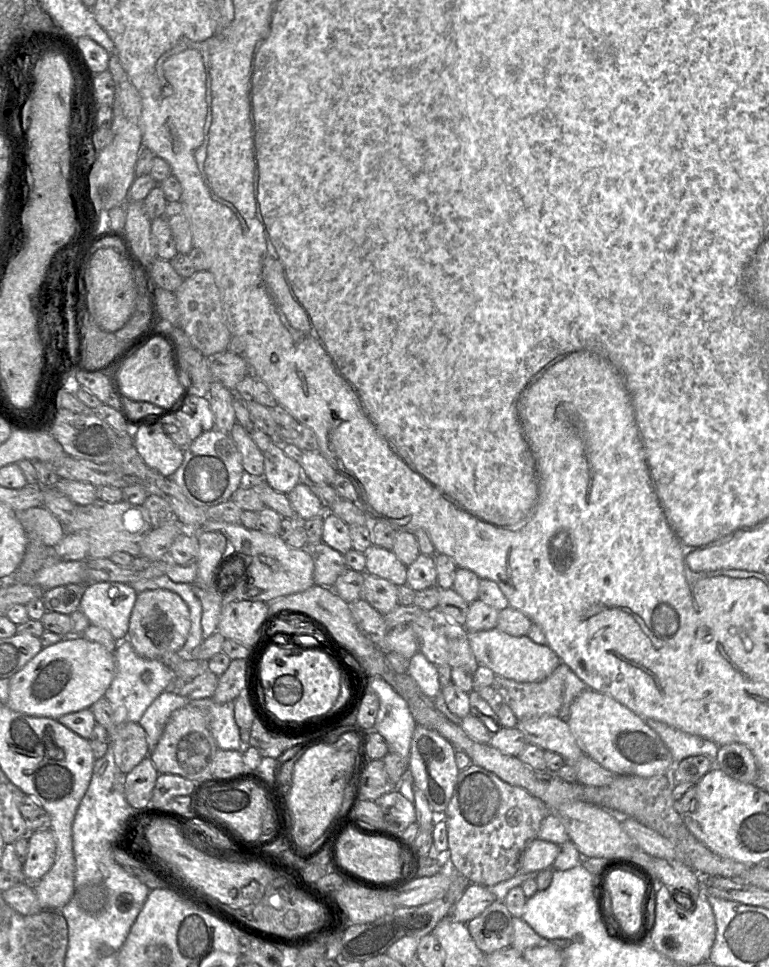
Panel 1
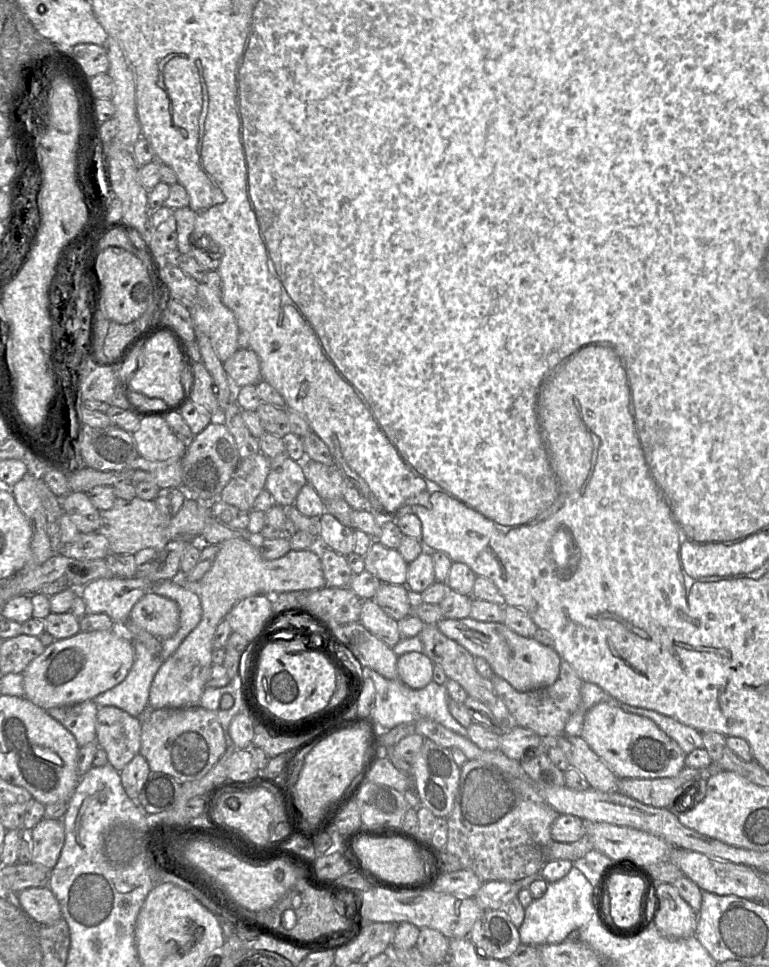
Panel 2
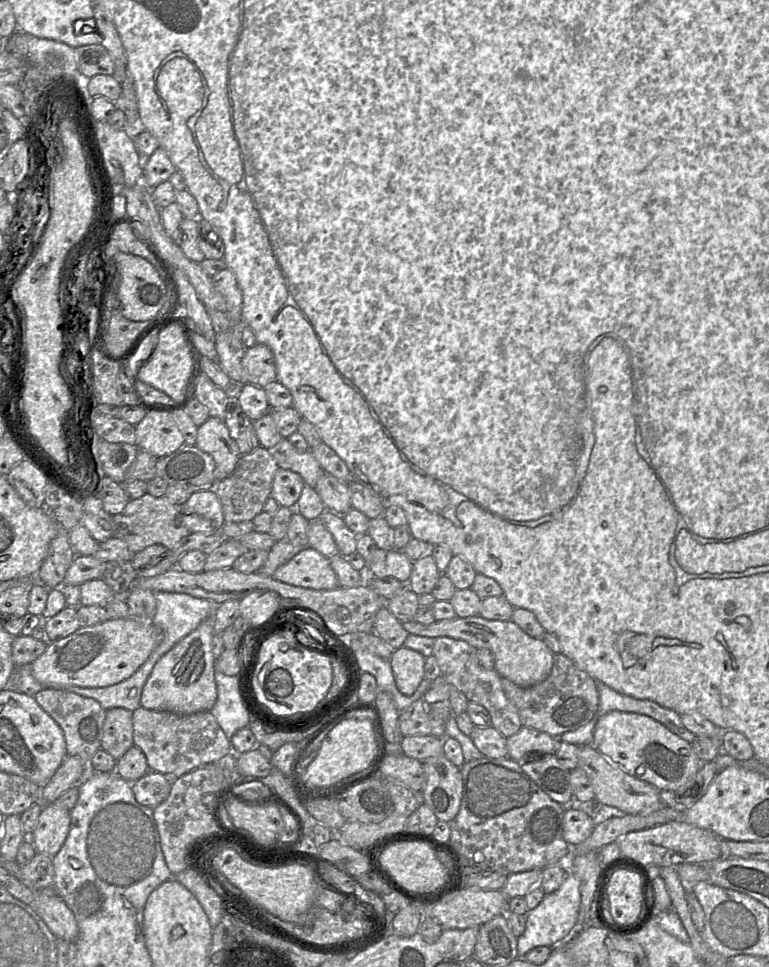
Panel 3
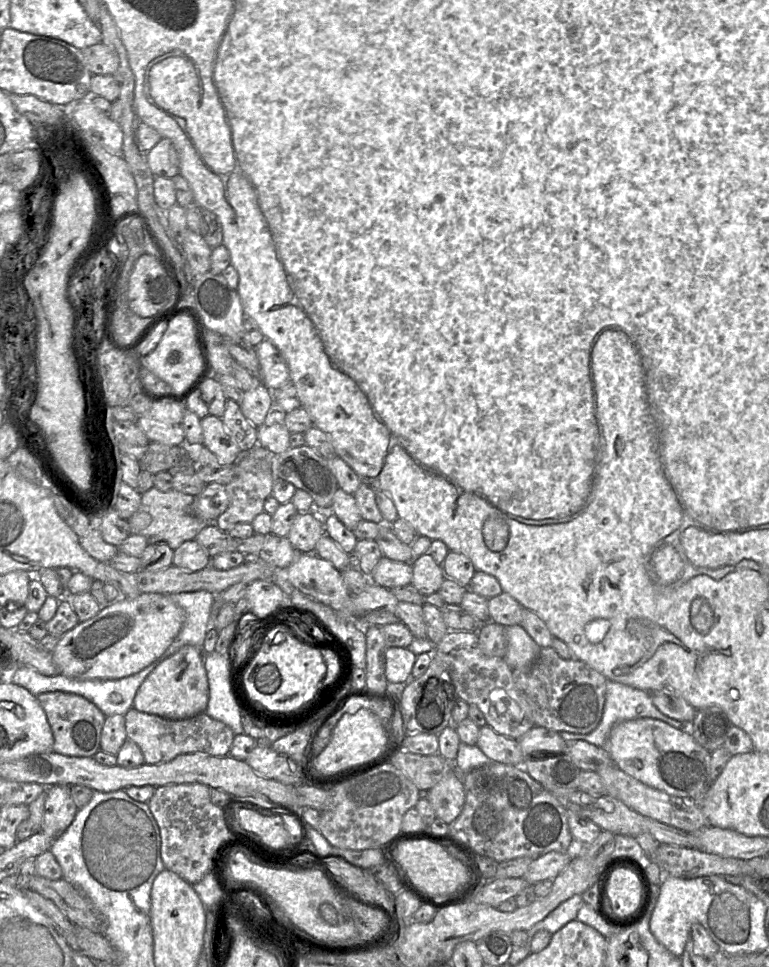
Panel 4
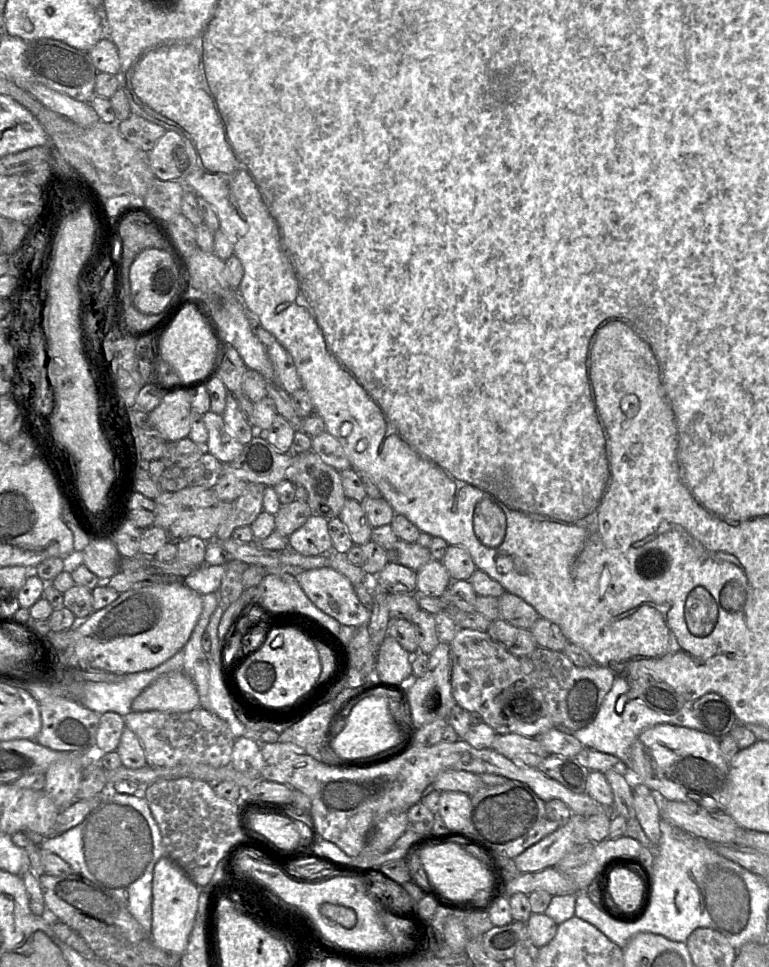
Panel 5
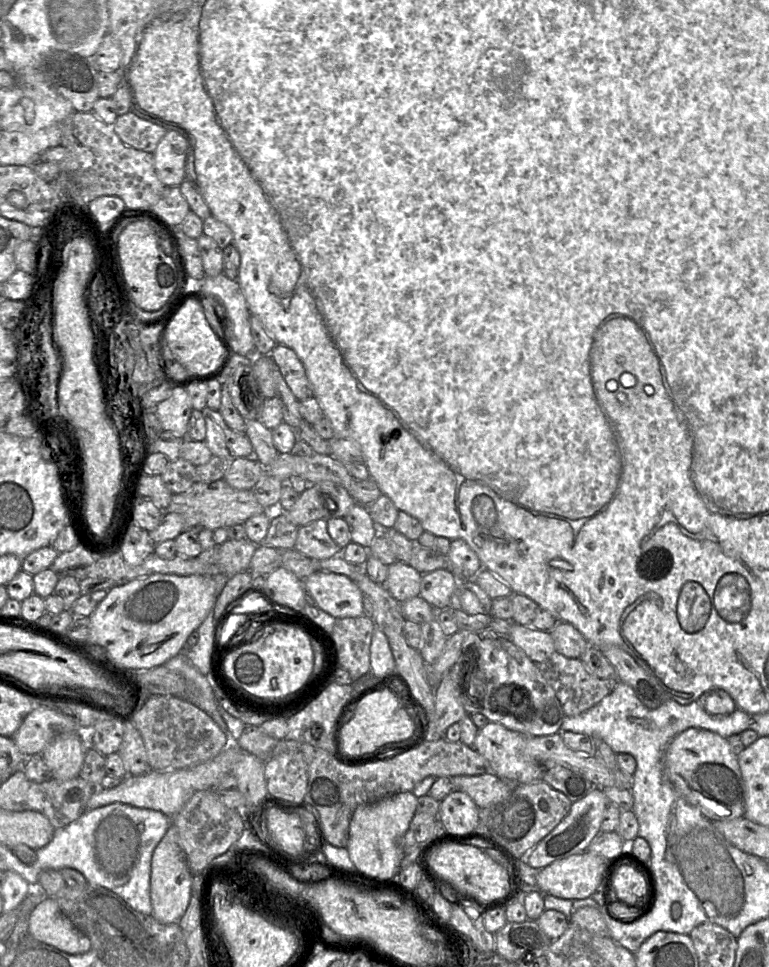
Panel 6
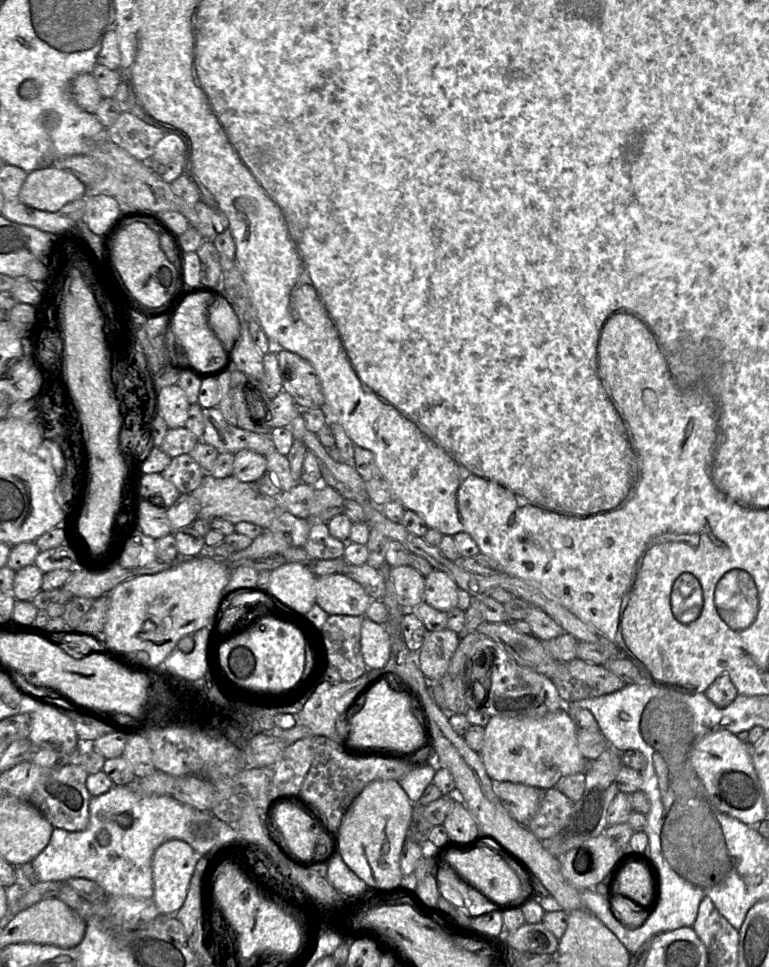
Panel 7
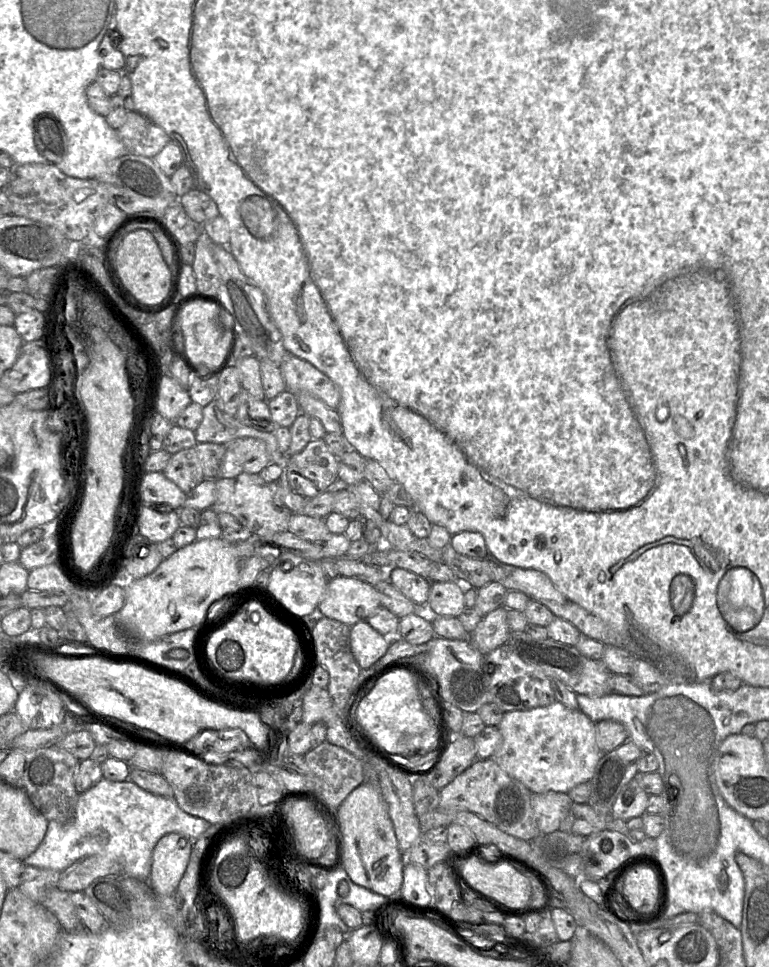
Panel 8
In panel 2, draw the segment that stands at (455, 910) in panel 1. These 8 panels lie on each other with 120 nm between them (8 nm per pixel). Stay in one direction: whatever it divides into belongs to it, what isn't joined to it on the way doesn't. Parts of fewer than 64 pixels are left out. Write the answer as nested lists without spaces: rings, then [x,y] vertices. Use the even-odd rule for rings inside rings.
[[[491,880],[482,884],[474,898],[483,910],[504,909],[520,891],[516,882]]]

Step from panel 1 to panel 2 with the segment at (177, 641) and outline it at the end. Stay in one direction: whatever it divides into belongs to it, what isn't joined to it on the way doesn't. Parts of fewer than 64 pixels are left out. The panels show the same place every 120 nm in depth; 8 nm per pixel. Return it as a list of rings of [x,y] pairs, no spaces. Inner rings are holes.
[[[148,591],[132,607],[129,619],[155,638],[166,639],[178,631],[180,612],[175,601]]]

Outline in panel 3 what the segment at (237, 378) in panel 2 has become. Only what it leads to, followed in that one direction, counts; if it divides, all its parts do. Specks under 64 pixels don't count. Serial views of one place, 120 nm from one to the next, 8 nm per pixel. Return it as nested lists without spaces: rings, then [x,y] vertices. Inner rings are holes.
[[[261,343],[247,348],[242,356],[243,383],[267,387],[277,380],[275,356],[272,350]]]

